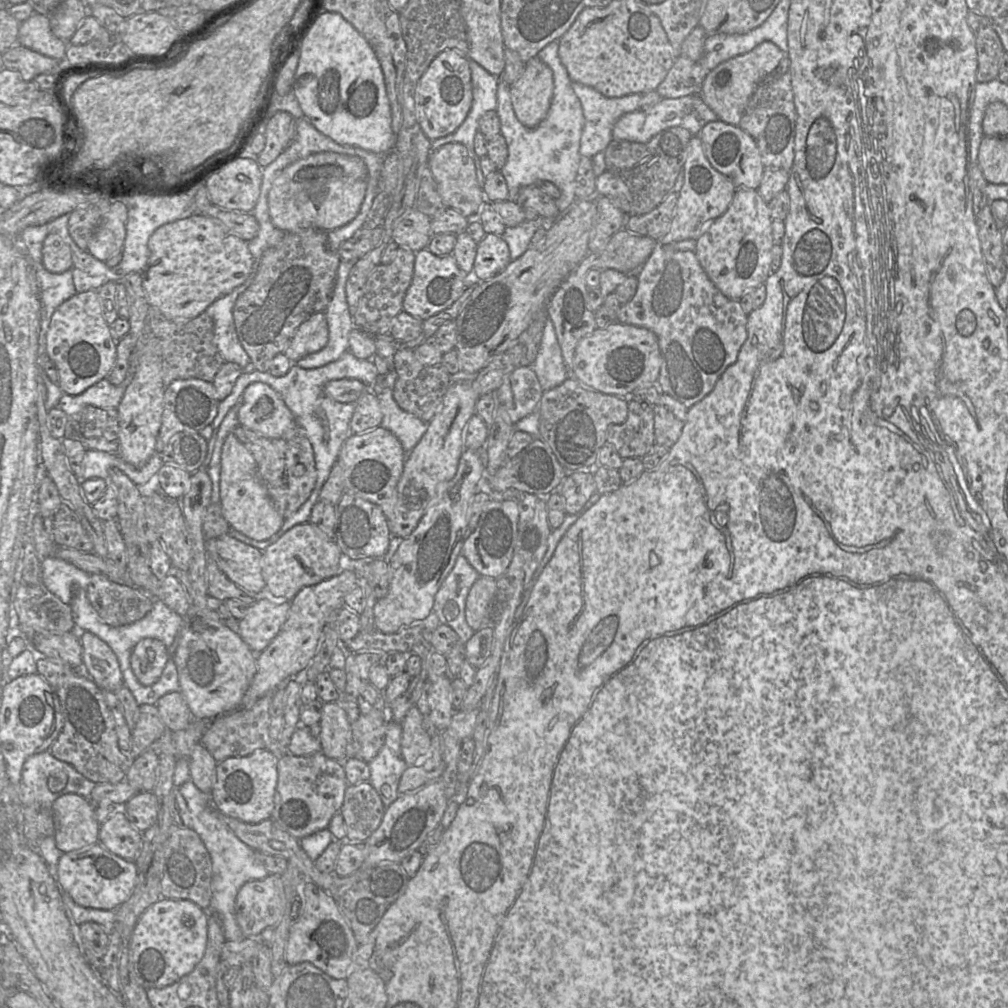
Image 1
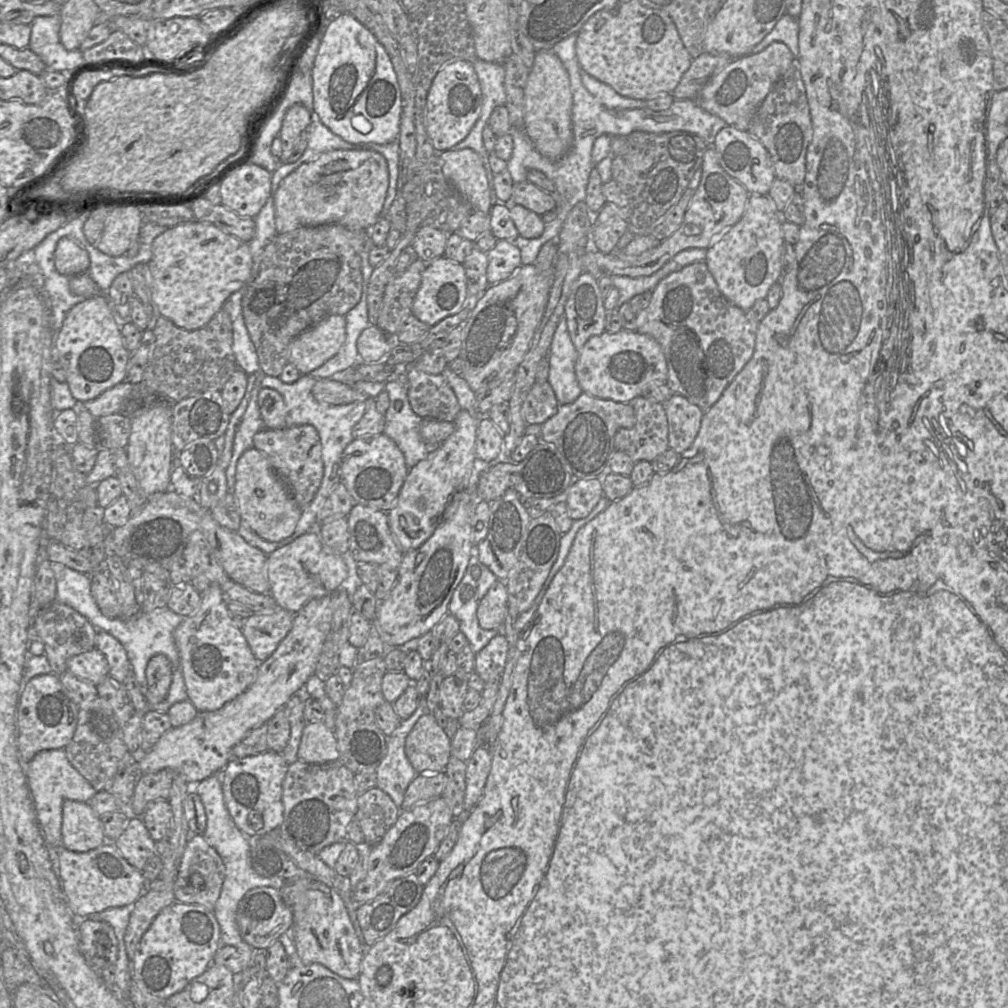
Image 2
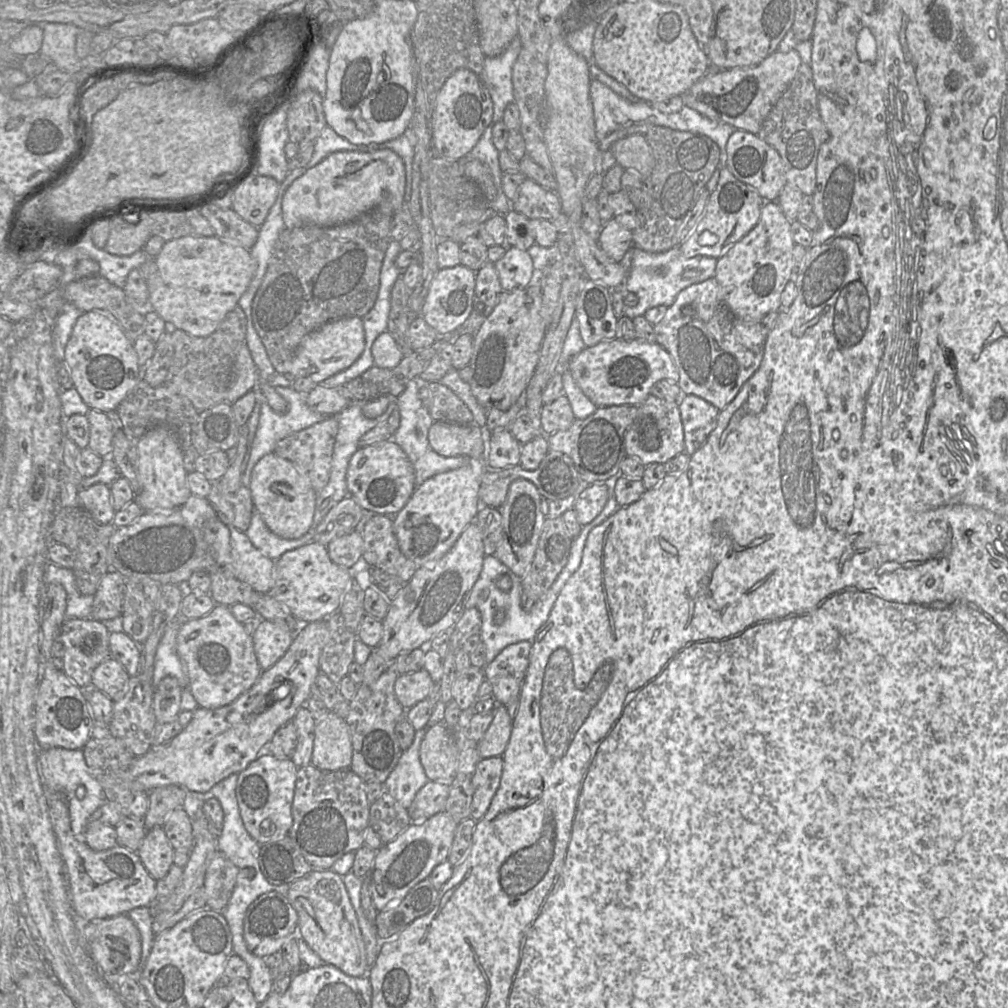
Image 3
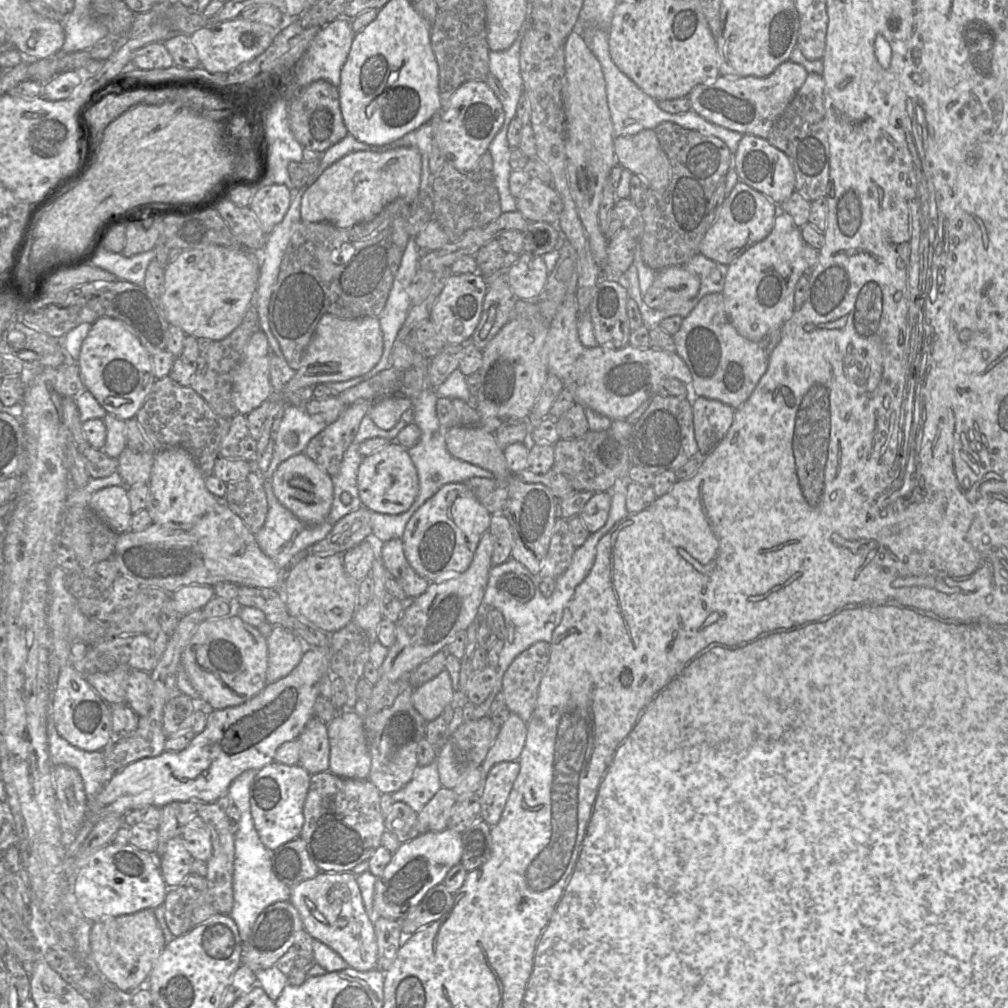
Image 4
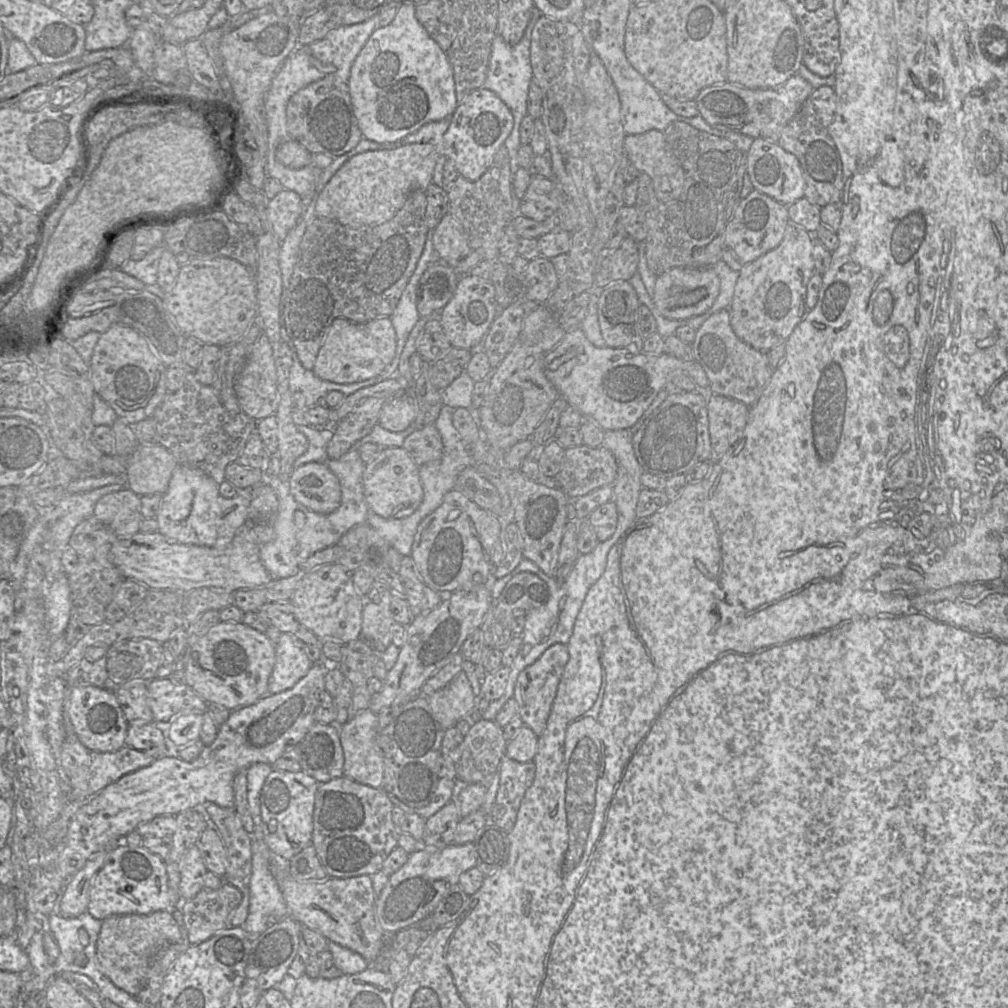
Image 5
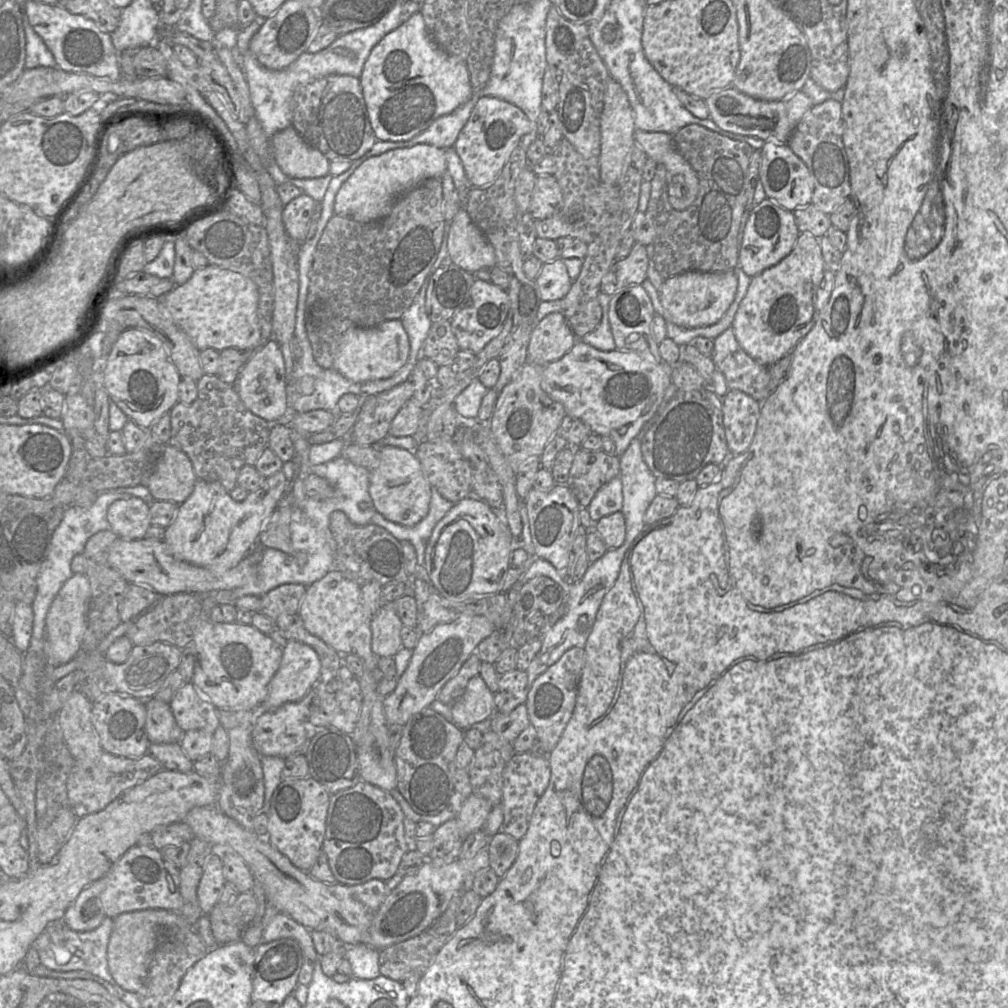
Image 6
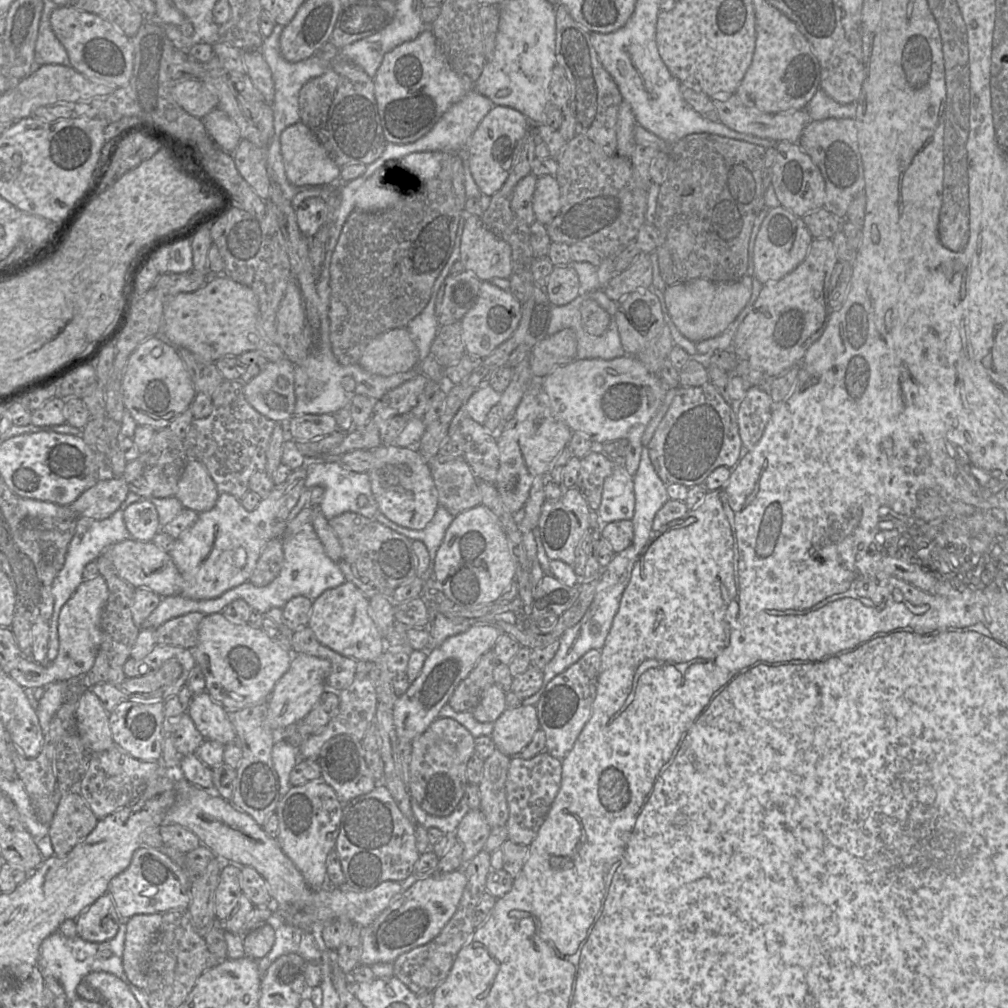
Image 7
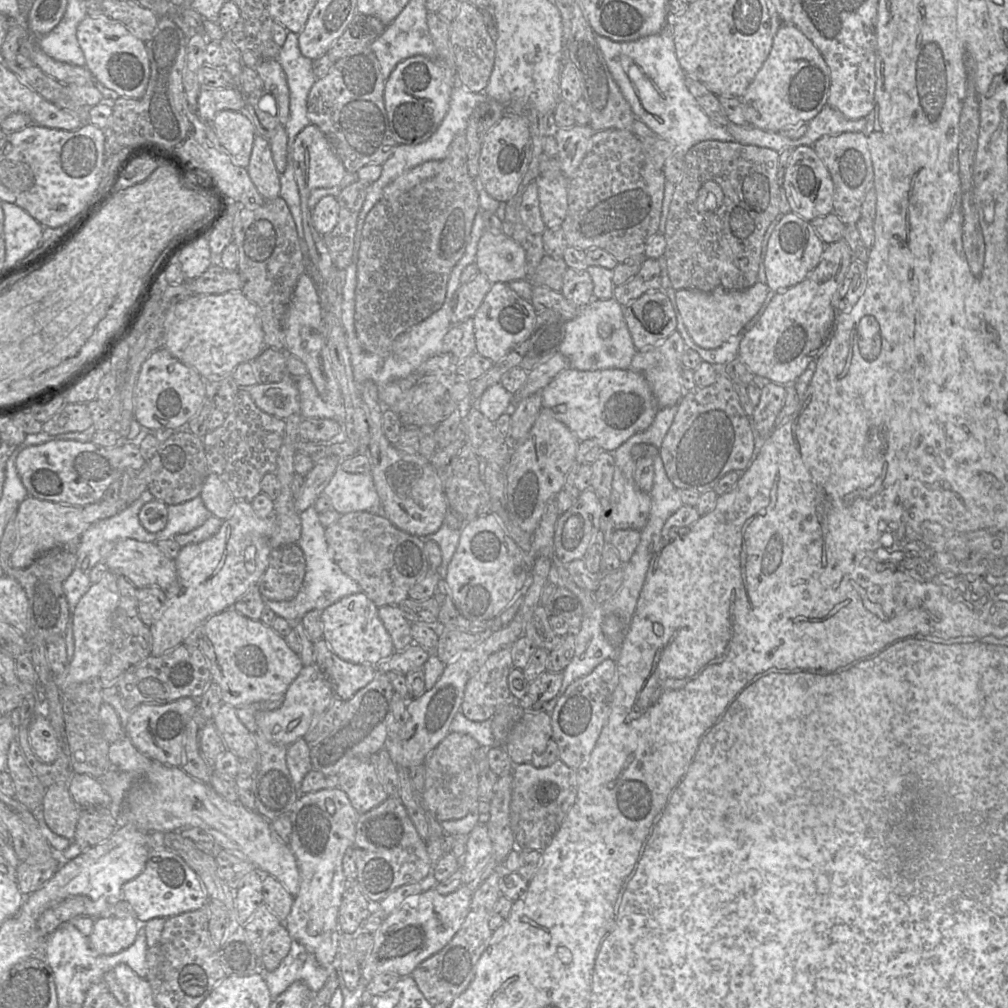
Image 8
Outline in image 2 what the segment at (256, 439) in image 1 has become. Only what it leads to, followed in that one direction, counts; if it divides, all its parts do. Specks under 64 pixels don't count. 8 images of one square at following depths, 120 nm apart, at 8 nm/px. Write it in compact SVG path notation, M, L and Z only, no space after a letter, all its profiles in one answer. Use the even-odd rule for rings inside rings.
M312 425L264 429L253 436L253 447L268 459L299 507L306 508L316 495L324 474L322 444L317 429Z

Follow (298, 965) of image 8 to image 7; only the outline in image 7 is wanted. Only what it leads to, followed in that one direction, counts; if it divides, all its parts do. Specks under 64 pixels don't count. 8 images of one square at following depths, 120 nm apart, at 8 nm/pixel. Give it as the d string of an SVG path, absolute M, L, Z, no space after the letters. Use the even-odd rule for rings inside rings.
M281 922L275 929L275 942L271 951L262 959L259 959L259 972L263 974L271 963L278 957L297 953L306 962L305 980L307 987L319 986L322 979L322 956L324 947L319 928L308 931L297 926Z

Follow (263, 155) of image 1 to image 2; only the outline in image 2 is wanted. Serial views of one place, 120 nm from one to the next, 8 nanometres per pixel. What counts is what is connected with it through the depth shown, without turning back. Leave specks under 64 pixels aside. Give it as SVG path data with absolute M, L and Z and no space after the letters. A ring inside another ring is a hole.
M294 104L286 111L280 131L271 146L271 152L278 161L281 156L289 156L297 138L310 123L311 113L303 105Z

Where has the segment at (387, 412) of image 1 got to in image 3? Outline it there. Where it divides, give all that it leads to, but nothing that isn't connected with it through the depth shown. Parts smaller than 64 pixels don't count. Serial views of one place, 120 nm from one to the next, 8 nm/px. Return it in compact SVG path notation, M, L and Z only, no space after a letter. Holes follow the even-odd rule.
M418 377L416 380L410 381L405 391L394 399L400 412L400 425L391 436L392 440L402 448L411 462L417 486L437 474L463 467L470 460L464 456L445 457L432 449L428 441L428 431L435 421L423 406L419 397L419 388L420 378Z

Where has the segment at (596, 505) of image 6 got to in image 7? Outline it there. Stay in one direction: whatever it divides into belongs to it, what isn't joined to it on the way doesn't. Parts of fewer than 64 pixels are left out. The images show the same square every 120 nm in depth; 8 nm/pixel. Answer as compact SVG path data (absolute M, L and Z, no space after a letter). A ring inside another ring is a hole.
M615 465L612 474L604 481L602 500L596 513L606 524L620 520L632 520L634 511L633 477L625 466Z

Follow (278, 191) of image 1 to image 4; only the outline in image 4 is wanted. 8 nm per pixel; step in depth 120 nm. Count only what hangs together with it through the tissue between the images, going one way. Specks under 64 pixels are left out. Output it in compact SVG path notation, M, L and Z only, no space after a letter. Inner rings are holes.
M411 146L386 151L356 151L337 160L308 186L301 197L301 221L328 223L349 228L373 220L389 203L398 198L417 200L422 177L422 156Z

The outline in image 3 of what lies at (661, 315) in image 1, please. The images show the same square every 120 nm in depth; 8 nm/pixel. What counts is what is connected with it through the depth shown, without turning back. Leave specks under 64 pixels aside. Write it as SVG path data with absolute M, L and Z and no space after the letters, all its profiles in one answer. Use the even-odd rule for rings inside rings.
M714 277L680 291L674 302L666 308L662 319L653 327L656 342L667 350L678 369L678 385L682 392L702 398L719 411L734 400L742 386L759 369L763 360L767 334L759 322L743 320L730 310Z

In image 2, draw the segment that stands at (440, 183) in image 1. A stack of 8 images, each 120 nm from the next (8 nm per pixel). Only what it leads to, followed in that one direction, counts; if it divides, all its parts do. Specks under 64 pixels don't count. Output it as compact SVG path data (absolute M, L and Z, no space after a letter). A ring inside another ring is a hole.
M472 149L439 153L446 179L472 205L475 212L489 214L492 207L488 180L482 161Z

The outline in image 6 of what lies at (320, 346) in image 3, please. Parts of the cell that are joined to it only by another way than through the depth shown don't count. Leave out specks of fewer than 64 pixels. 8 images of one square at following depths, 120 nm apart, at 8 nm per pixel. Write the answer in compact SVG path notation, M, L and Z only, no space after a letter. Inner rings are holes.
M399 319L387 320L371 328L349 328L341 338L332 368L354 382L389 378L409 357L410 342Z

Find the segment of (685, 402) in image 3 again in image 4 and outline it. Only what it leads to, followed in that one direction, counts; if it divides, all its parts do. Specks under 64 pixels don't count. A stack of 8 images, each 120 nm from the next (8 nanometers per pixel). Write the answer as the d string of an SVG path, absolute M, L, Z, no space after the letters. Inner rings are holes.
M692 396L693 423L699 457L705 457L727 435L735 409L718 400Z

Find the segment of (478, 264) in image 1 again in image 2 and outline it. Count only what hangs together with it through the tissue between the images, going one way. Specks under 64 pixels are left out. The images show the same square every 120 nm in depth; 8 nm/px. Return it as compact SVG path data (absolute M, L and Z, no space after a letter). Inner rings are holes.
M497 240L495 247L486 255L487 279L490 285L509 279L522 266L520 250L509 240Z

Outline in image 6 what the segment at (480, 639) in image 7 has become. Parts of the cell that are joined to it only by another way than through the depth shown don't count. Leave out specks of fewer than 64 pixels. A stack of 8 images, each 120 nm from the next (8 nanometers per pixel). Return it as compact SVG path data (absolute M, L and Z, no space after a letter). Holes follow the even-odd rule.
M460 614L452 623L440 624L432 630L420 634L417 645L412 650L408 667L399 677L395 690L386 697L382 697L384 713L388 724L403 726L416 713L430 707L442 687L457 675L465 661L474 654L477 645L495 630L493 624L484 616Z

